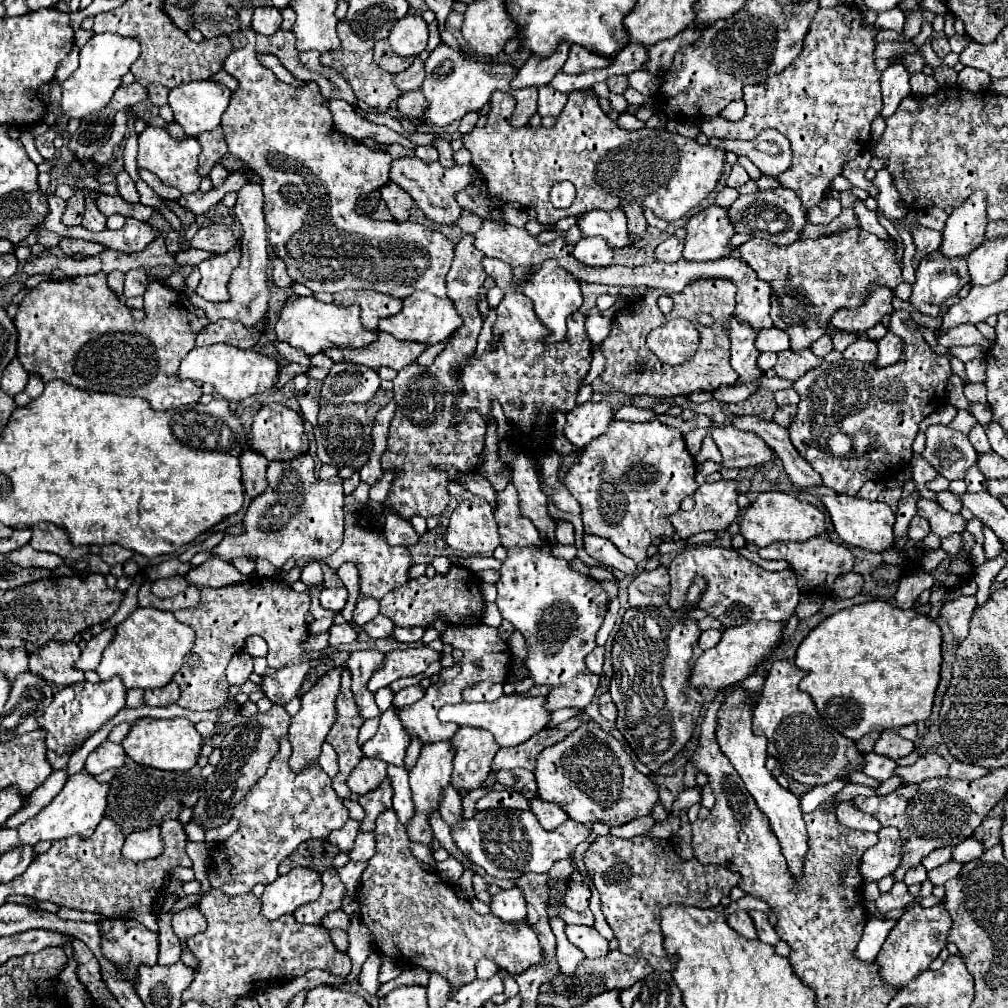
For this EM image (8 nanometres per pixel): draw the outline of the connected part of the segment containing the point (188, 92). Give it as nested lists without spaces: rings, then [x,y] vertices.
[[[203,80],[203,82],[189,82],[173,88],[168,95],[169,106],[175,112],[175,122],[183,126],[187,136],[199,136],[201,132],[213,130],[221,124],[221,114],[229,106],[231,90],[225,88],[223,84],[217,84],[213,80]]]

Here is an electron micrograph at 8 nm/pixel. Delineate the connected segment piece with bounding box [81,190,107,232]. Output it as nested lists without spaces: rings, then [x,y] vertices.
[[[83,190],[83,192],[85,192],[85,198],[87,198],[87,210],[83,214],[81,226],[91,230],[91,232],[101,232],[105,228],[107,218],[95,206],[95,190]]]

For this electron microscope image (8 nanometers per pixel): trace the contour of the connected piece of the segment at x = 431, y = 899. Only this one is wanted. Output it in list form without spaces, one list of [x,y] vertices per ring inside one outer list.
[[[395,810],[379,814],[375,836],[377,854],[367,862],[357,900],[361,904],[361,920],[371,930],[381,954],[407,966],[423,966],[429,972],[439,972],[453,988],[475,980],[475,962],[479,958],[493,960],[513,976],[543,962],[543,948],[527,920],[499,922],[493,914],[477,914],[467,900],[457,898],[451,884],[417,864]]]

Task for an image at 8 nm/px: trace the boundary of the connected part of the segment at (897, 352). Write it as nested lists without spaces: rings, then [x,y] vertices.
[[[887,332],[885,338],[881,338],[877,342],[877,346],[879,346],[879,358],[877,358],[875,366],[891,366],[903,354],[903,340],[891,332]]]

